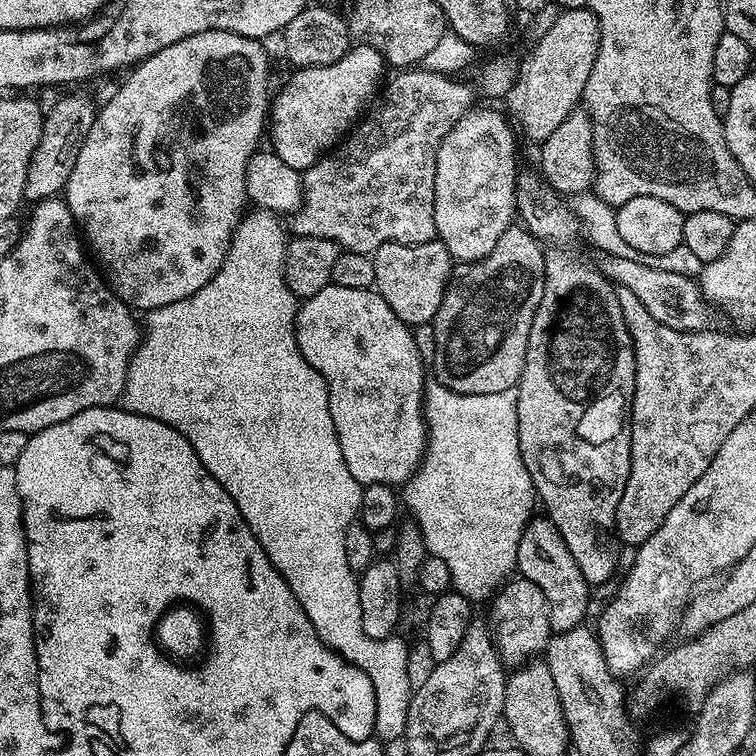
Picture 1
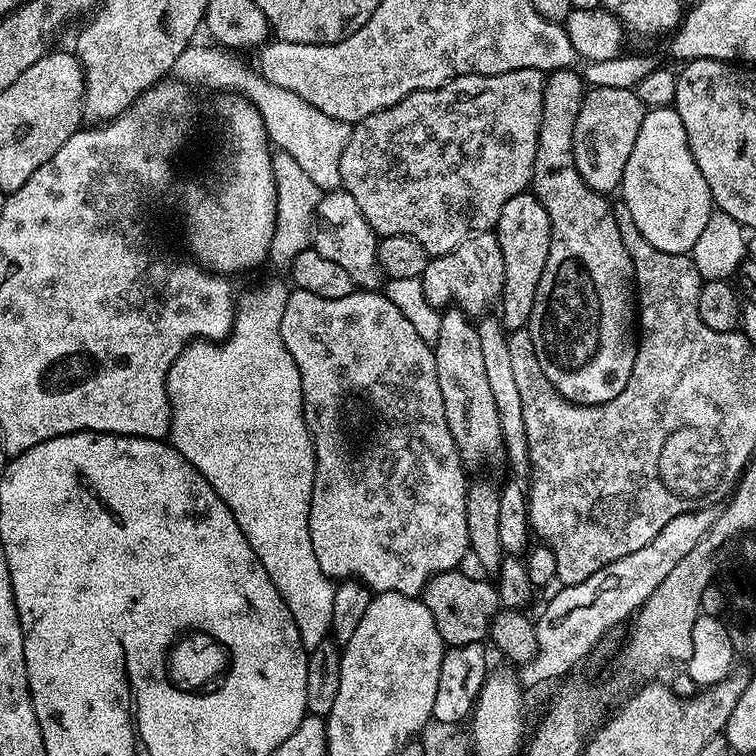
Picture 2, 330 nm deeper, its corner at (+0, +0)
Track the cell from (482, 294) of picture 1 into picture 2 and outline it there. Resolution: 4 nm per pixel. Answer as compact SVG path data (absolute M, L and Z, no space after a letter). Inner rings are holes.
M531 190L514 194L498 218L495 229L498 246L502 246L502 262L506 262L504 279L504 318L502 324L508 330L520 330L525 327L534 310L534 298L538 294L538 282L542 282L542 270L546 270L546 258L550 254L552 227L546 214L546 206Z

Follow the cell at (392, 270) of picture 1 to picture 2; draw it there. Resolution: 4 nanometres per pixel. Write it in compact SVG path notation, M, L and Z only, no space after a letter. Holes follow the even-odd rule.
M495 231L479 232L470 237L462 246L450 250L445 256L429 261L422 277L424 296L439 310L455 306L464 309L469 317L481 317L492 303L504 295L506 262L502 262L502 246L498 246Z

